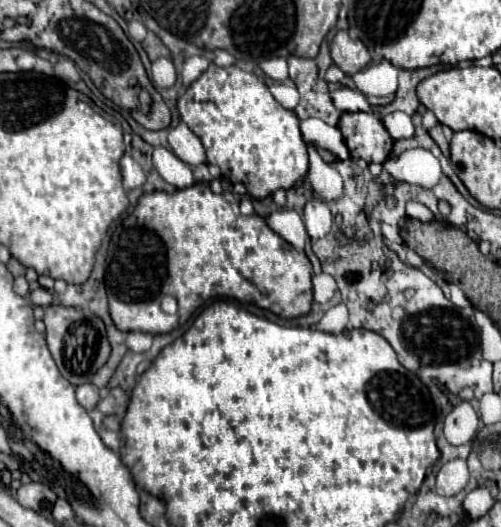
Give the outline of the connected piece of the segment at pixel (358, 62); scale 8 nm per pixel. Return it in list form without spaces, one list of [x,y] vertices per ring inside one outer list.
[[[340,30],[334,36],[334,40],[330,44],[330,54],[332,54],[334,64],[348,76],[356,74],[370,62],[370,54],[368,54],[366,46],[360,40],[352,40],[348,36],[348,32],[344,32],[344,30]]]

